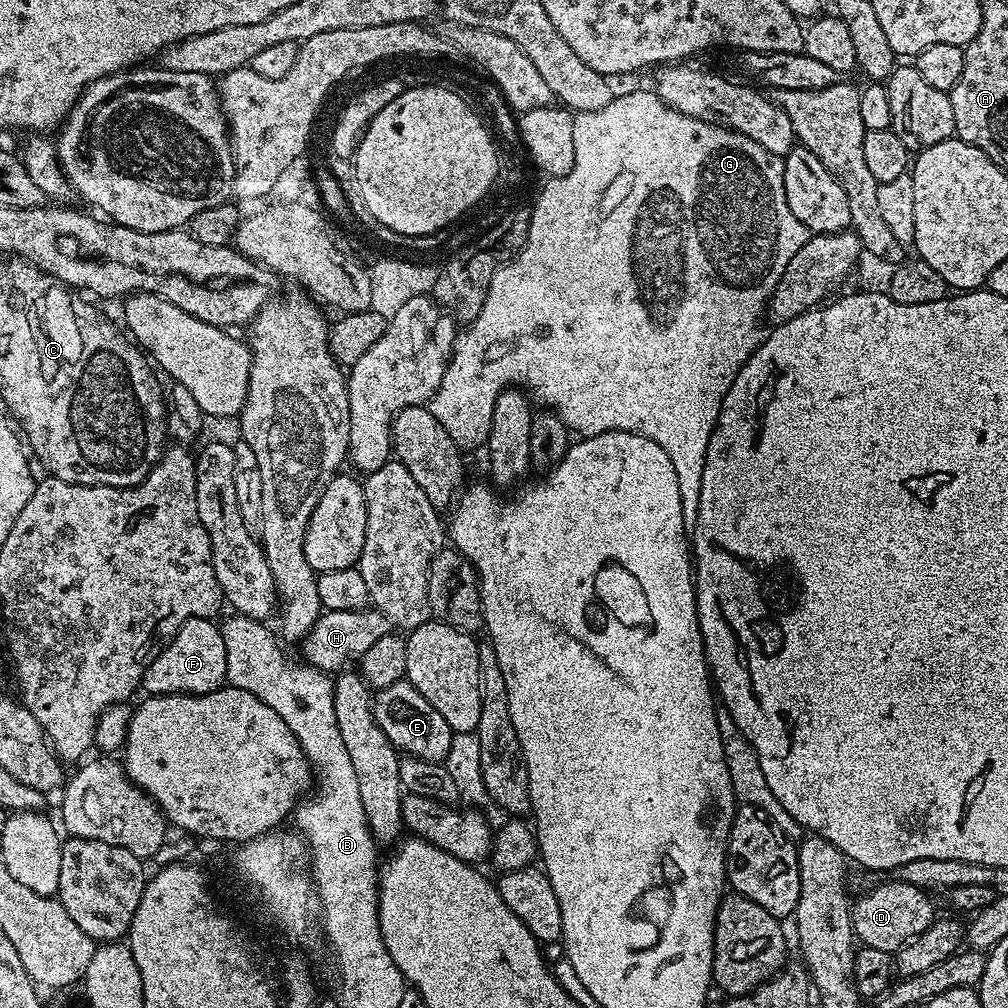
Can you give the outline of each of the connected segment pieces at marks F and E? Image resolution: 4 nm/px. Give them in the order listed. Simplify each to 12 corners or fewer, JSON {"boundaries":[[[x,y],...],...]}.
{"boundaries":[[[191,616],[156,653],[148,696],[201,696],[225,687],[226,642]],[[407,679],[372,709],[401,753],[447,761],[452,728]]]}

